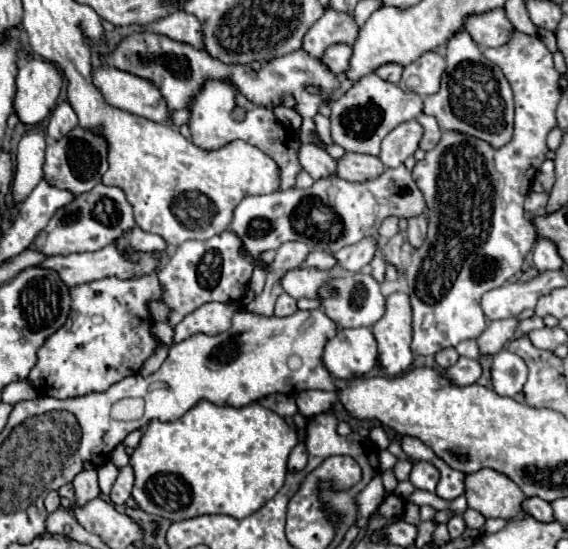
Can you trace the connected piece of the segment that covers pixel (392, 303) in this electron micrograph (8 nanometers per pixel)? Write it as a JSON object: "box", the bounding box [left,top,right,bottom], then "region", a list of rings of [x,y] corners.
{"box":[372,293,412,377],"region":[[[406,293],[386,297],[386,313],[372,325],[372,333],[378,341],[378,361],[388,377],[396,377],[412,365],[412,309]]]}

